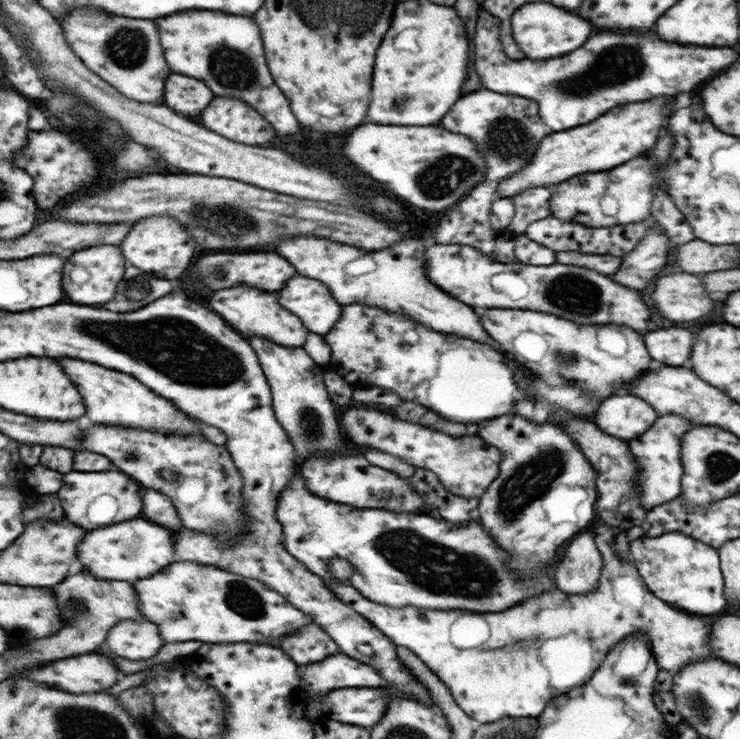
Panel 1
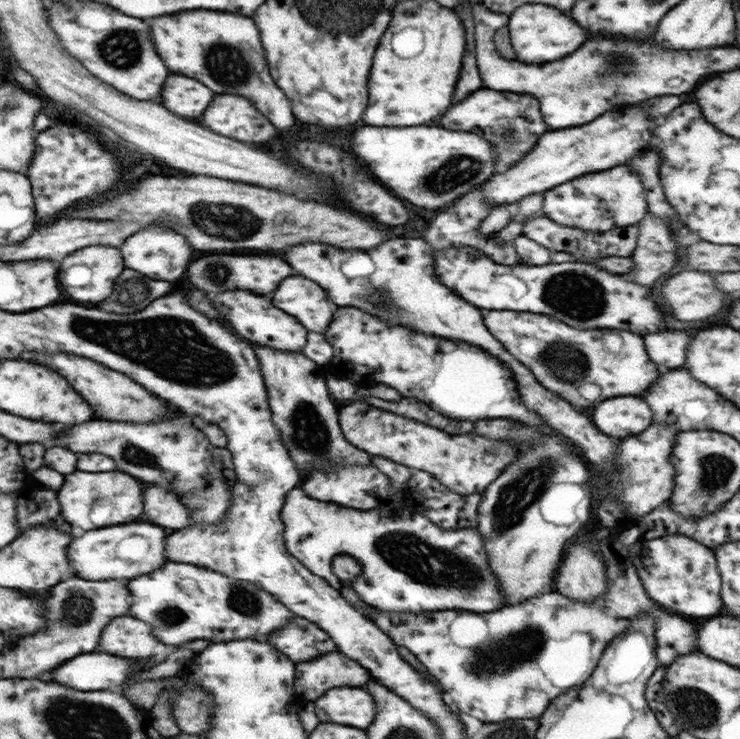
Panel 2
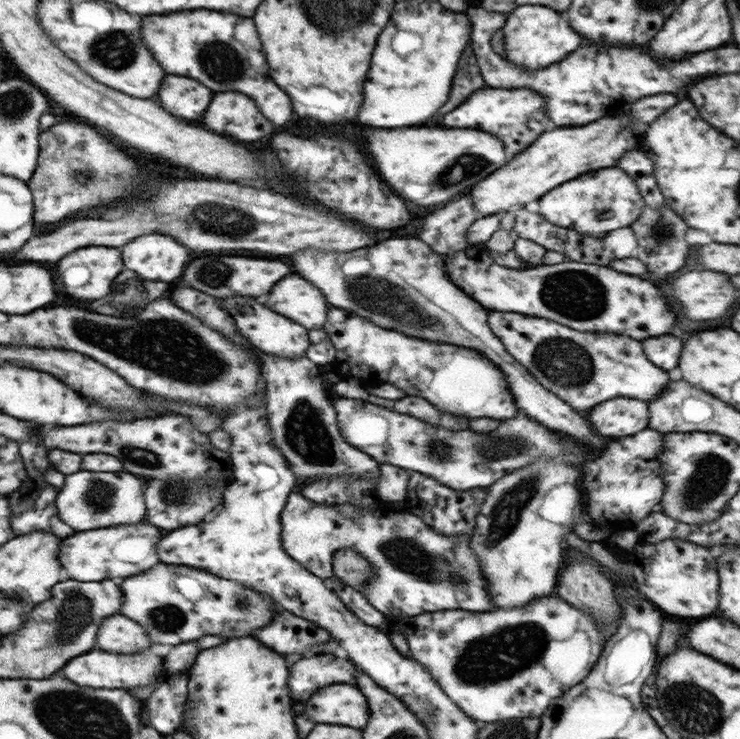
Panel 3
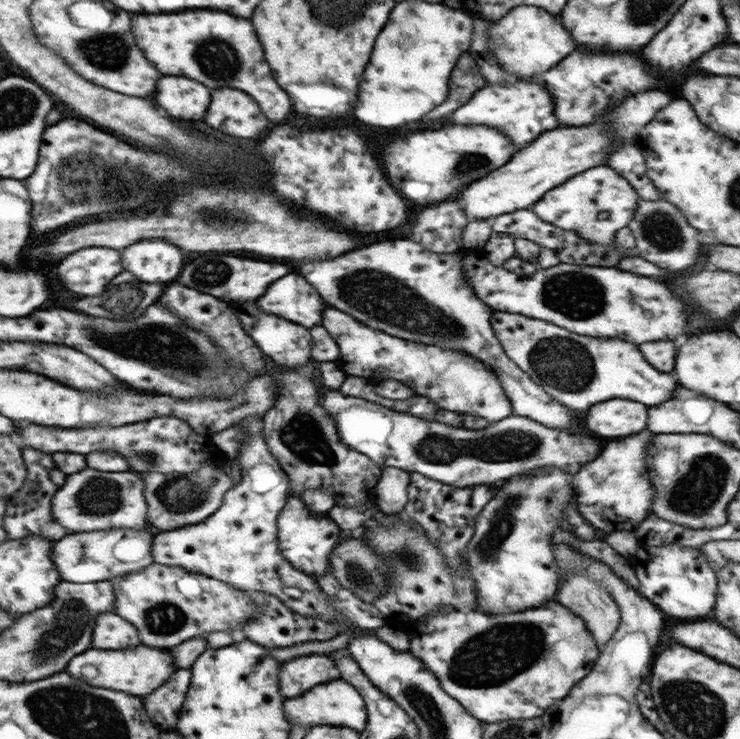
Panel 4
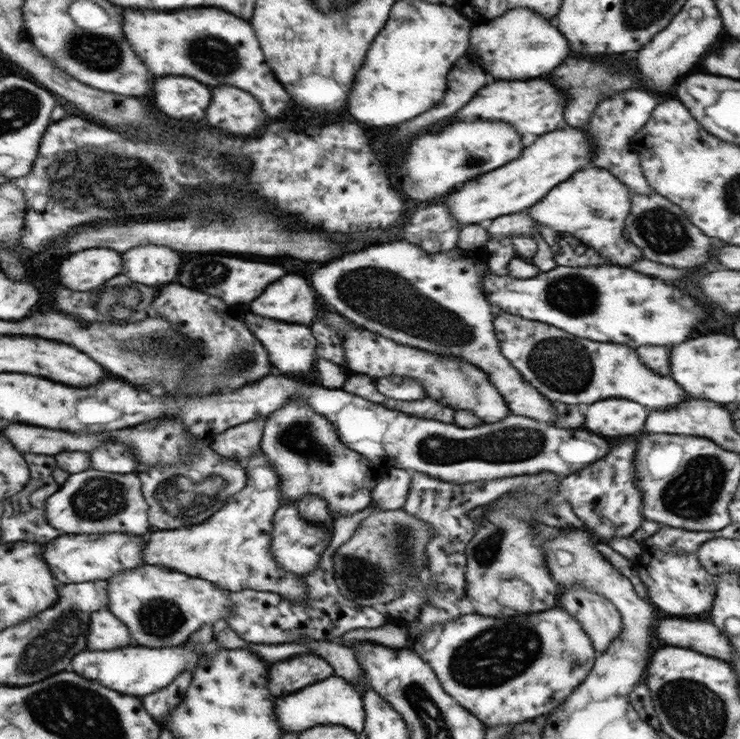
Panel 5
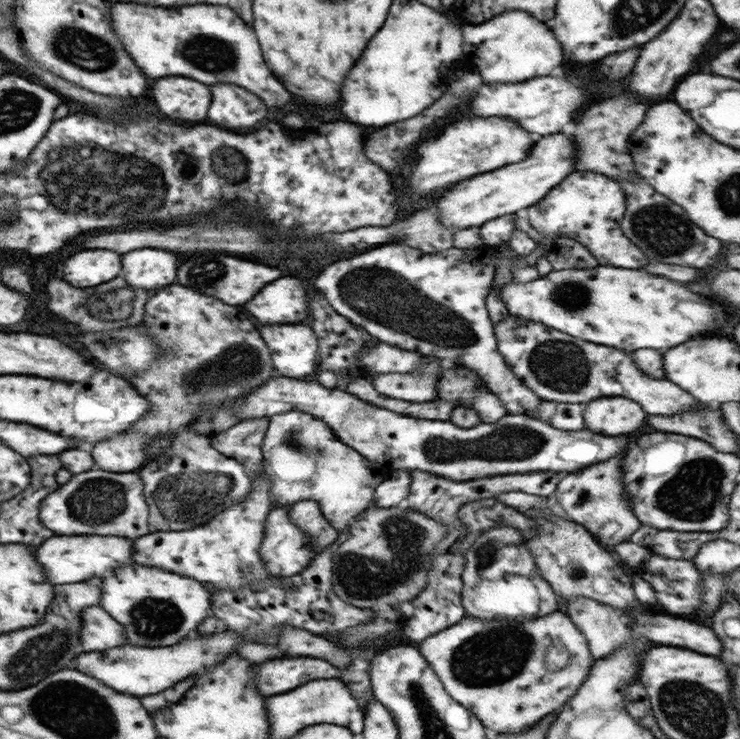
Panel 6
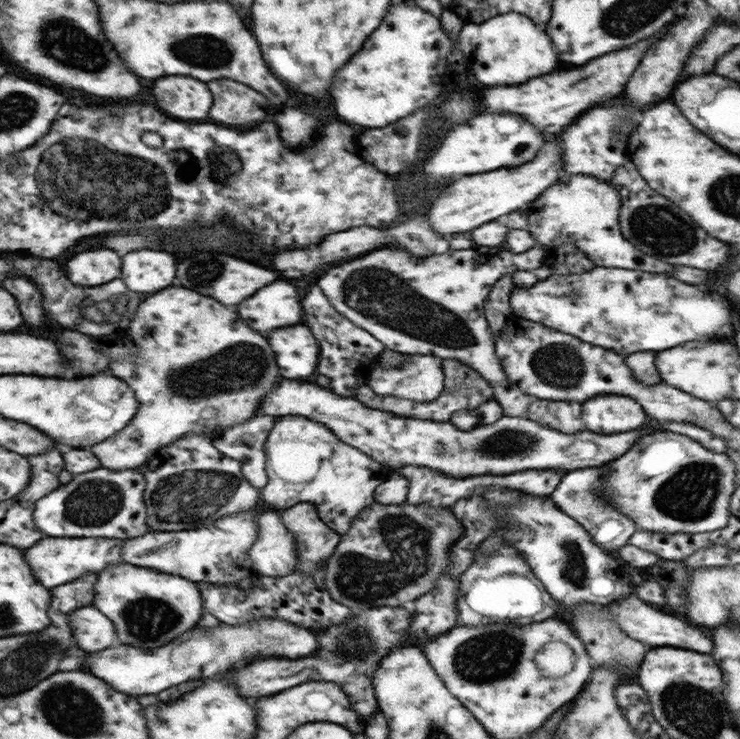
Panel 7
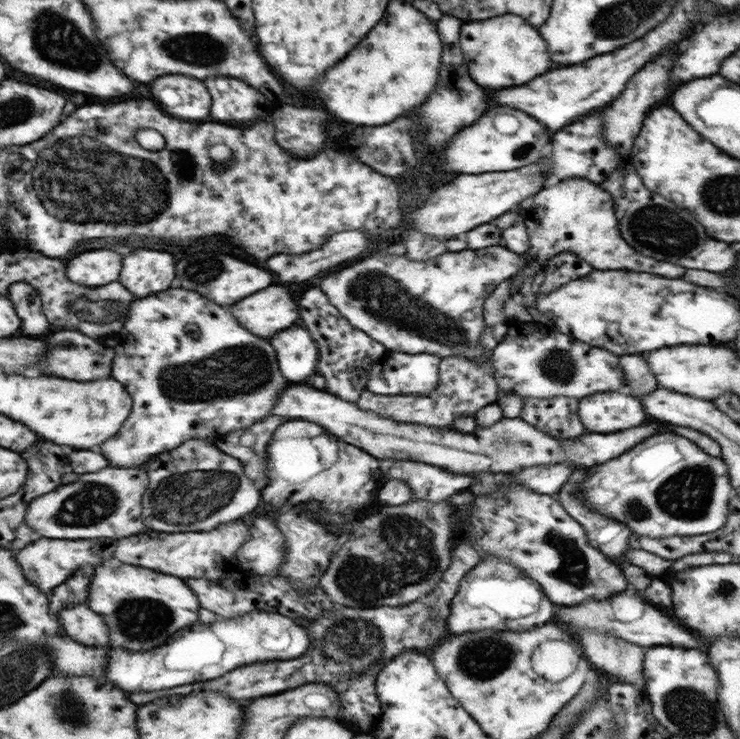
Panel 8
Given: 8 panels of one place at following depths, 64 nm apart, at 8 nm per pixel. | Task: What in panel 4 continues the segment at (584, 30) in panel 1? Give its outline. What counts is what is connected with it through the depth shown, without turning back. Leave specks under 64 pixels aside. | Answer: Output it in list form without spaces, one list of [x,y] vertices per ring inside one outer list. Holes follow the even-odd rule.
[[[521,5],[509,9],[503,17],[486,30],[486,49],[497,58],[497,64],[507,74],[516,76],[534,76],[545,72],[563,61],[567,54],[573,52],[575,42],[571,34],[565,32],[567,28],[561,22],[555,22],[547,10],[536,6]]]

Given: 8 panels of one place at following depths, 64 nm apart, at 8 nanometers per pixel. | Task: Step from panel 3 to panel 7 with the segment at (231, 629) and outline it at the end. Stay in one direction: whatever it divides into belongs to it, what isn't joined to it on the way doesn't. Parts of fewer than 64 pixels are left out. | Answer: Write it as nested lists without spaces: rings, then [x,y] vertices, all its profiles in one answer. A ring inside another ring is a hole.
[[[125,562],[119,568],[109,566],[101,572],[93,605],[116,624],[119,644],[145,650],[165,646],[180,635],[197,630],[206,612],[196,581]]]

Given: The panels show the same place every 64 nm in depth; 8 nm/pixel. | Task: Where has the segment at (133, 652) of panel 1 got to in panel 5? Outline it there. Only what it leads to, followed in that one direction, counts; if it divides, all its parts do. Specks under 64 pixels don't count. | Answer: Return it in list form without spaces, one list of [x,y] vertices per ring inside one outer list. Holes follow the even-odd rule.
[[[108,608],[93,612],[88,630],[88,650],[122,649],[132,644],[129,627]]]

